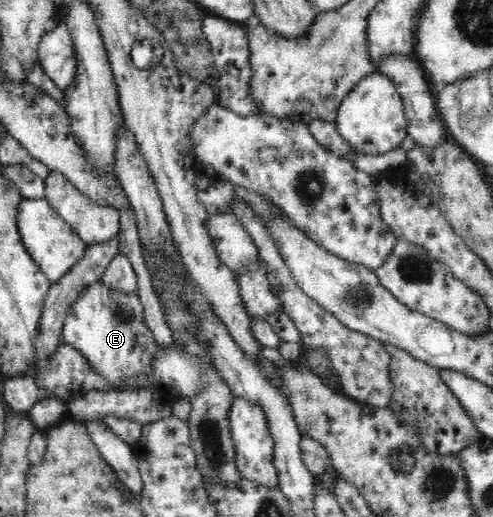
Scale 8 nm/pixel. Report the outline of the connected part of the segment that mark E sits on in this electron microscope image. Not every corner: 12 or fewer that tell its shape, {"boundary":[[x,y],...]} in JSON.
{"boundary":[[82,289],[62,339],[115,389],[149,389],[140,297]]}

